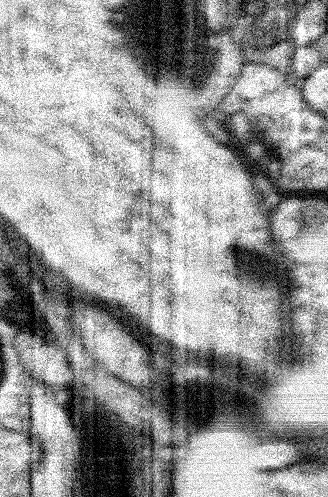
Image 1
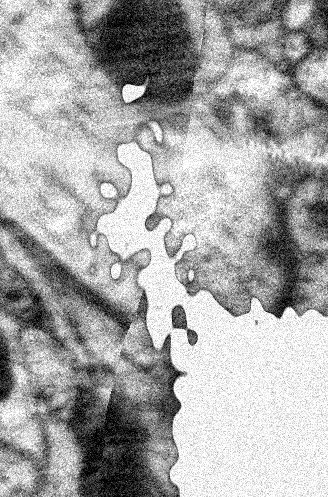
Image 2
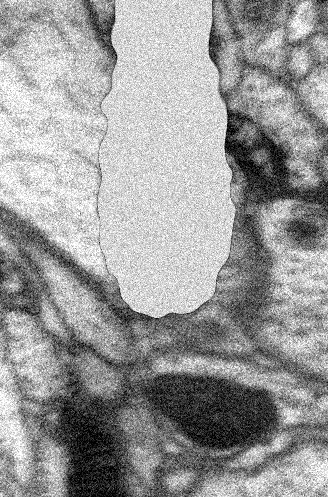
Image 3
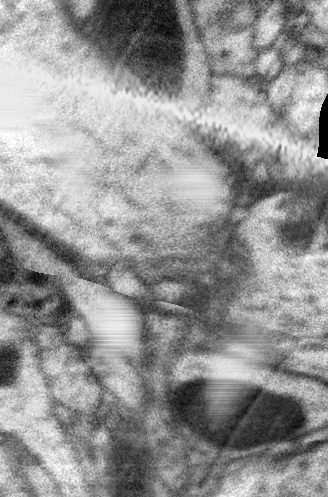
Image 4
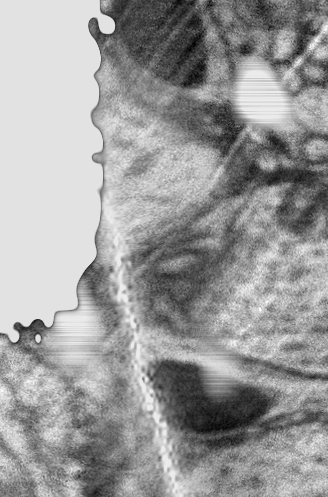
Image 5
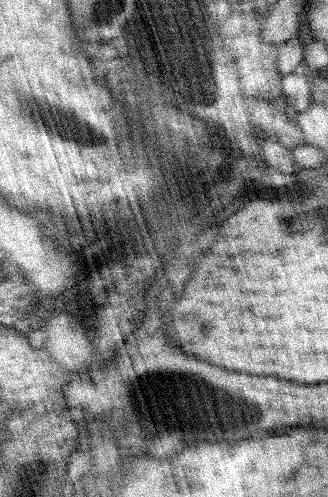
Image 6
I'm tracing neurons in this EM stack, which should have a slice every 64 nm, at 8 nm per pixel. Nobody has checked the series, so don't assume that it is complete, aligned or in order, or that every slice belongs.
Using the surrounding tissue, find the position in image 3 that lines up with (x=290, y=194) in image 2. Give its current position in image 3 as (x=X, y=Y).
(x=273, y=208)

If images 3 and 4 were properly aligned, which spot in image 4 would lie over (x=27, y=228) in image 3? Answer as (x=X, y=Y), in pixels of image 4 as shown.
(x=24, y=230)

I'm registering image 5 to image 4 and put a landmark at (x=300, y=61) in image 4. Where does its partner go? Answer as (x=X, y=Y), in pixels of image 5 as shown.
(x=320, y=75)

